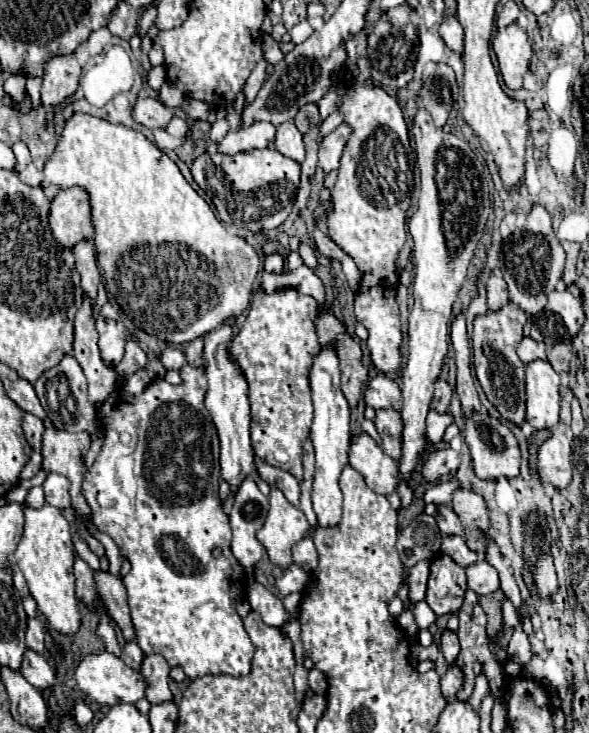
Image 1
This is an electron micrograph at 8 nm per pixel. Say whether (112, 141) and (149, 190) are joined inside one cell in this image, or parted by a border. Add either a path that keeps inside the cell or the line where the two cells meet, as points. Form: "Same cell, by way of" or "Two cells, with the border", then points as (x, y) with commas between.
Same cell, by way of (131, 165)

